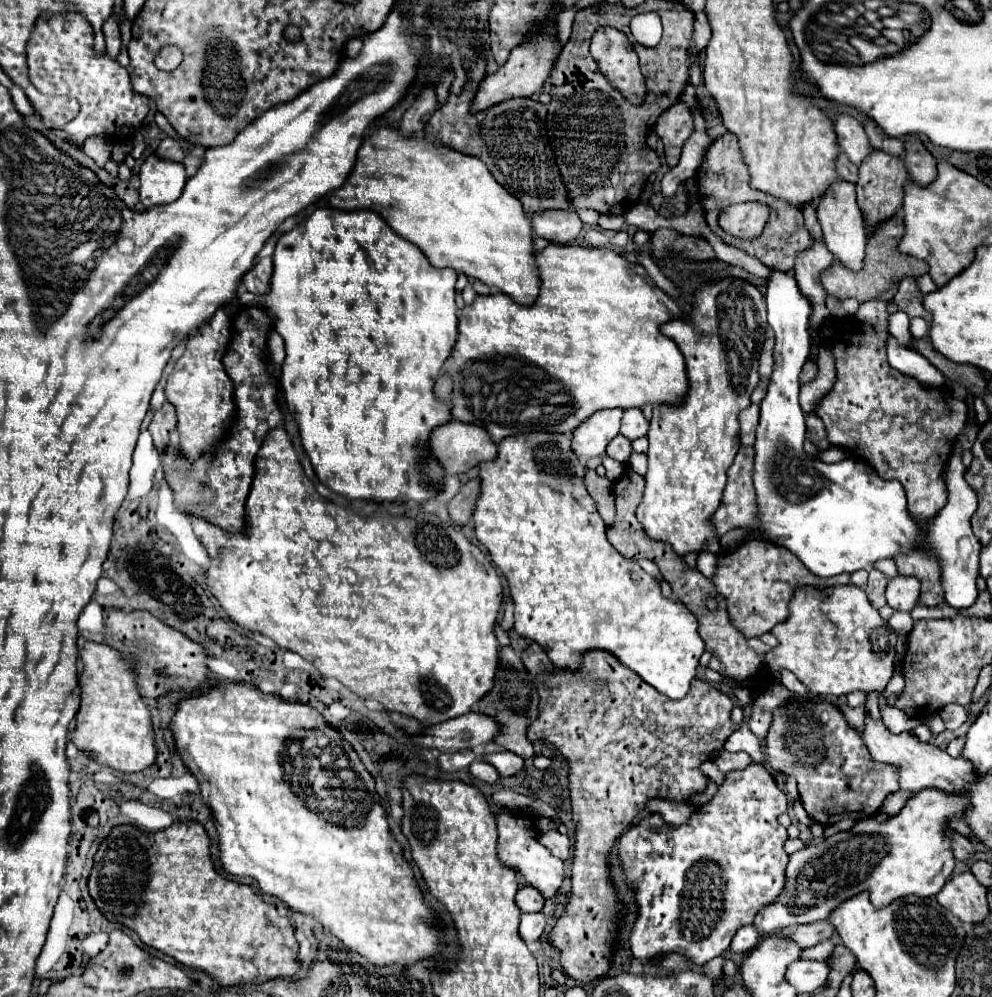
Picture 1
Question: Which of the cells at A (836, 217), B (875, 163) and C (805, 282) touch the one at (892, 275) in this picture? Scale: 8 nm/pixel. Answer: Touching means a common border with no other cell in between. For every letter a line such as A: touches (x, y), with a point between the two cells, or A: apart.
A: touches (862, 259)
B: touches (883, 220)
C: touches (820, 279)

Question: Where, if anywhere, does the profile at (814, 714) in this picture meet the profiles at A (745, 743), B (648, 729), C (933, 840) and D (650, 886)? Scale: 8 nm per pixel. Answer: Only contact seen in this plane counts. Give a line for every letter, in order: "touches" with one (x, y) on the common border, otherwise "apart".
A: touches (763, 751)
B: apart
C: touches (865, 818)
D: touches (769, 768)

